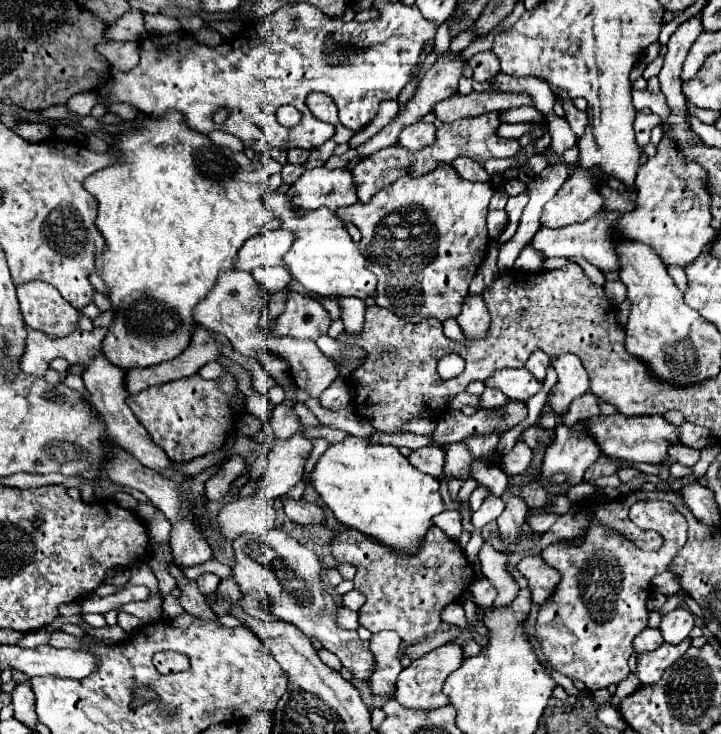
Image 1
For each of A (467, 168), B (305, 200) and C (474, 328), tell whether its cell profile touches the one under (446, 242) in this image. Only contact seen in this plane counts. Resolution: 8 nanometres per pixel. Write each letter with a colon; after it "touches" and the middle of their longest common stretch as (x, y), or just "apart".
A: touches (465, 178)
B: touches (346, 206)
C: touches (461, 305)

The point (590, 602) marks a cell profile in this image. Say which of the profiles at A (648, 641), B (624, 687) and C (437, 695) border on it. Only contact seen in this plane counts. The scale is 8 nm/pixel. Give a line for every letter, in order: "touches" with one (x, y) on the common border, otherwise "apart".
A: touches (636, 636)
B: touches (624, 679)
C: apart

